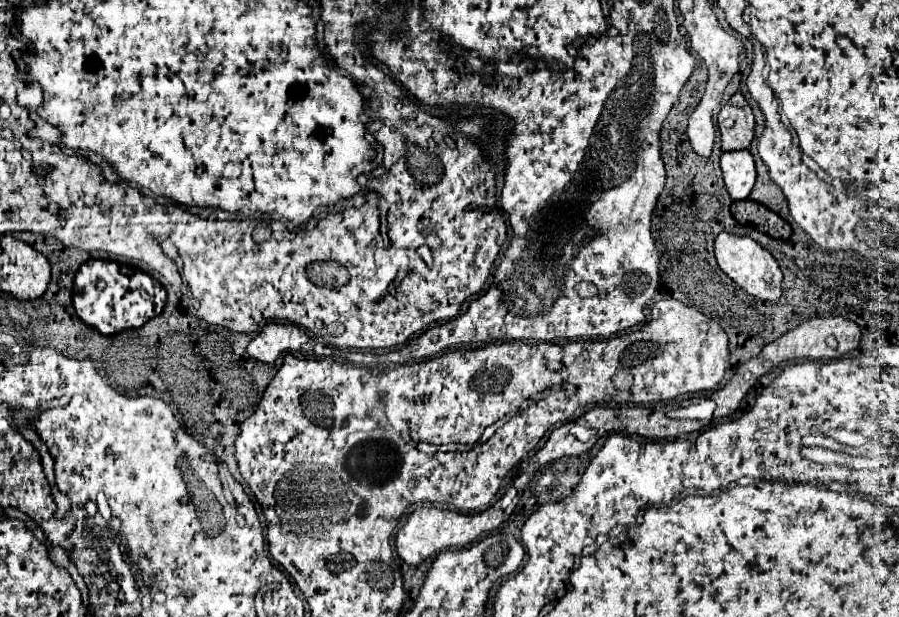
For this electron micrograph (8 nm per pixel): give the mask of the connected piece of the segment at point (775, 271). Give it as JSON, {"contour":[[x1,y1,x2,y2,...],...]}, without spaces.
{"contour":[[720,233,714,241,714,255,720,269,748,295,776,303,782,297,782,273,776,259,750,237]]}

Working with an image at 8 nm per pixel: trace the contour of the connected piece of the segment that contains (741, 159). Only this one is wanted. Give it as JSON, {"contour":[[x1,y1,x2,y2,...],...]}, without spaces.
{"contour":[[748,149,728,151,720,155,724,183,734,201,746,199,756,181,756,165]]}

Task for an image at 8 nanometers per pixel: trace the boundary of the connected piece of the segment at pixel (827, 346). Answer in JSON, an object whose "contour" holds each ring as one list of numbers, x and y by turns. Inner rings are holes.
{"contour":[[826,317,826,319,808,319,804,321,802,325,798,325,796,329,788,331,788,335,782,335,780,339,772,341,770,345,766,345,762,349,762,353,754,359,750,359,748,363,742,363,734,377,718,391,712,393,712,399,716,403,716,409,714,409,714,419,720,419,720,417,728,417,732,415,744,395,748,393,748,389,766,373,770,373,774,367,778,367,780,363,784,361,790,361,790,359,838,359,842,355,846,355,848,351,856,349,858,347,858,341,860,341,860,327,854,323,854,321,848,321,844,317]]}

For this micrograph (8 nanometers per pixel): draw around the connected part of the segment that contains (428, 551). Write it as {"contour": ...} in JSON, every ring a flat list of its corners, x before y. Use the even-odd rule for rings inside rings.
{"contour":[[521,491,518,492,520,493,505,509,500,507,500,503,496,503,482,513,470,513,470,515,450,511,450,509,438,509,438,507,418,507,414,513,410,513,410,517,406,519,406,523,402,525,402,529,396,535,396,551,398,551,400,559,406,561,408,565,420,565,422,561,426,561,428,557,432,557,440,551,454,549,454,547,466,547,466,545,474,543,480,535,497,530,502,522,505,522,513,513,520,499]]}

